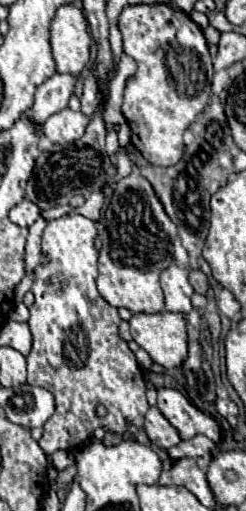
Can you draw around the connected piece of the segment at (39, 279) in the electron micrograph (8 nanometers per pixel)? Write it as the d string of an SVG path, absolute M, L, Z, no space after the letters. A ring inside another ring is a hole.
M78 213L48 221L42 233L42 255L48 263L34 269L32 293L36 301L30 307L28 319L34 341L26 359L28 383L52 391L56 399L56 411L44 423L44 435L38 441L48 455L58 449L76 449L92 437L96 427L124 433L126 421L130 421L140 429L150 407L142 369L128 343L118 335L122 323L118 309L108 305L96 289L98 251L94 249L94 239L94 223ZM56 273L66 277L64 293L50 293L46 287L48 279ZM98 405L104 405L108 411L104 419L96 415Z

